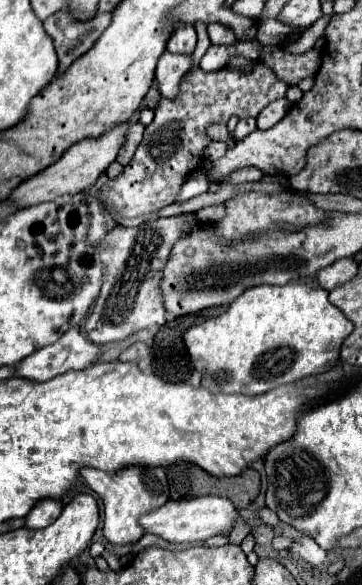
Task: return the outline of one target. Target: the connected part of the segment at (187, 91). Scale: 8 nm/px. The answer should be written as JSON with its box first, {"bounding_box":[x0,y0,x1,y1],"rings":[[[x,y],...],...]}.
{"bounding_box":[102,63,288,217],"rings":[[[256,63],[250,73],[240,73],[234,69],[220,69],[216,73],[204,73],[196,69],[182,79],[180,97],[176,101],[160,99],[154,111],[154,121],[146,127],[144,139],[136,149],[134,159],[124,167],[124,173],[116,179],[106,181],[102,195],[108,207],[120,217],[140,217],[144,213],[158,211],[172,205],[180,185],[186,181],[188,173],[202,161],[202,151],[210,143],[206,137],[206,127],[214,121],[228,121],[232,115],[256,117],[268,103],[286,97],[288,85],[278,81],[276,75],[262,63]]]}

